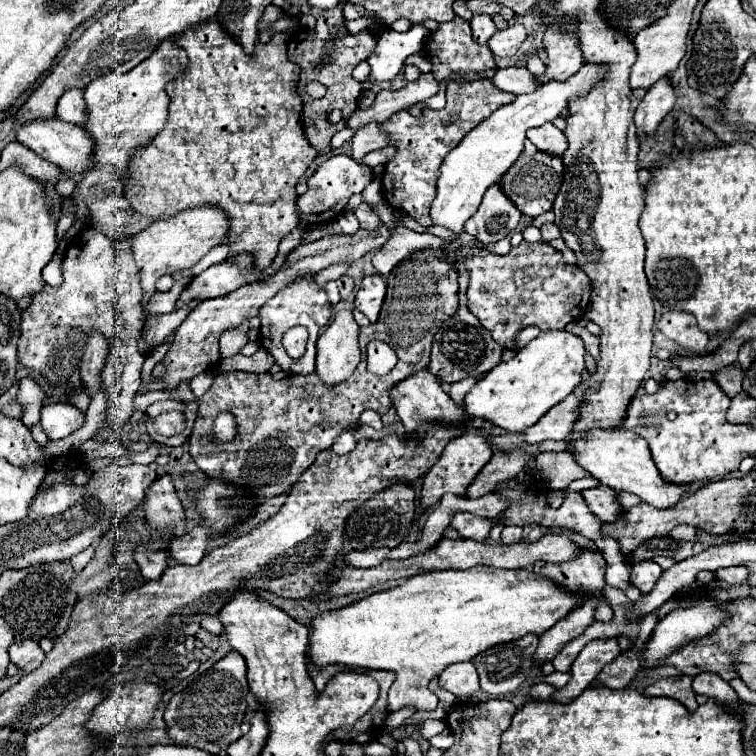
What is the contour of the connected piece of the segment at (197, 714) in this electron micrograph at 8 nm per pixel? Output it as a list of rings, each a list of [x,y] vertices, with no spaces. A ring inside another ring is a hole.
[[[229,651],[209,671],[195,677],[183,691],[175,693],[165,709],[165,723],[169,737],[181,745],[205,749],[211,755],[223,755],[225,747],[241,737],[239,725],[243,721],[247,703],[247,665],[237,651]]]

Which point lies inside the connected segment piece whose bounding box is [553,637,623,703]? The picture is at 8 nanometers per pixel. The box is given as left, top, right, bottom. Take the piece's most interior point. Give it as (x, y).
(597, 654)

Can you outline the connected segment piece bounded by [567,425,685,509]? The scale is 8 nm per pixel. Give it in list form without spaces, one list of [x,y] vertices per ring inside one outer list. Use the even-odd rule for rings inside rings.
[[[593,425],[589,431],[581,433],[577,439],[569,437],[567,441],[569,441],[569,453],[575,457],[577,465],[585,467],[595,479],[599,479],[603,485],[611,489],[633,493],[641,501],[655,505],[659,509],[673,507],[679,501],[679,497],[685,493],[685,487],[661,481],[661,475],[651,459],[651,451],[645,439],[625,427],[603,429],[599,425]]]

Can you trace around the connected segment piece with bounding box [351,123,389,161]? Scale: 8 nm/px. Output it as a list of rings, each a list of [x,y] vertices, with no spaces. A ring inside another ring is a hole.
[[[365,125],[363,129],[359,129],[355,133],[355,137],[351,139],[351,157],[355,161],[361,161],[365,153],[377,149],[377,147],[385,147],[389,143],[383,141],[381,137],[381,129],[377,129],[377,125]]]

